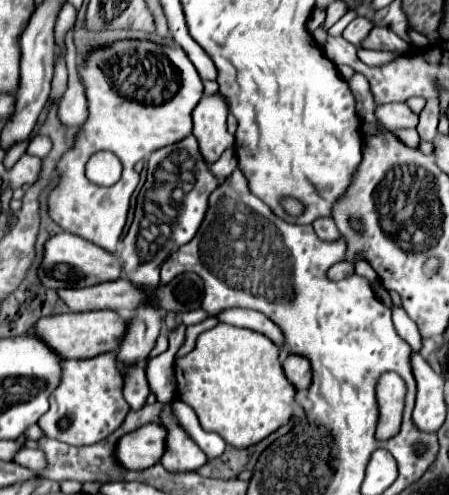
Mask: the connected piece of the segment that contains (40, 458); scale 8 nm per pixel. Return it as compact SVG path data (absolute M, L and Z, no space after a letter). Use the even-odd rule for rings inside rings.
M22 447L20 451L16 451L14 461L18 461L20 465L32 469L32 471L40 471L42 467L46 467L46 459L44 453L34 449L34 447Z

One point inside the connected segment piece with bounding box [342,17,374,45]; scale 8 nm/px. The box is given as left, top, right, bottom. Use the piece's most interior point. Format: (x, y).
(358, 29)

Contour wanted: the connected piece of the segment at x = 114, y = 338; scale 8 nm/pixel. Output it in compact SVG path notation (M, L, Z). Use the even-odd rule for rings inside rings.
M88 311L88 313L64 313L42 317L30 333L44 341L62 359L90 359L106 351L114 351L126 331L126 321L116 311Z

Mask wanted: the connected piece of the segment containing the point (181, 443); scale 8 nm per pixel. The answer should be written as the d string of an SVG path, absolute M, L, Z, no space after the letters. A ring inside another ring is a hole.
M166 405L158 417L158 423L166 429L166 449L160 463L168 471L194 471L206 463L206 455L198 449L198 445L190 439L190 435L178 425L172 415L170 405Z

